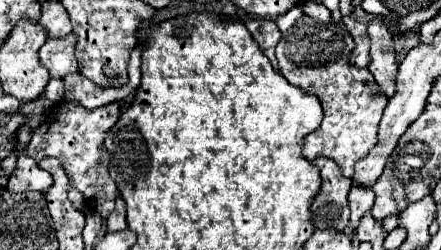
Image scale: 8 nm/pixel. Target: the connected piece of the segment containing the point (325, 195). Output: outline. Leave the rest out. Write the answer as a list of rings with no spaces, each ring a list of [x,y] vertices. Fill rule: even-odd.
[[[317,158],[313,164],[321,170],[321,190],[315,194],[311,204],[311,220],[315,228],[333,228],[343,232],[349,224],[347,194],[351,178],[345,178],[339,166],[329,158]]]

